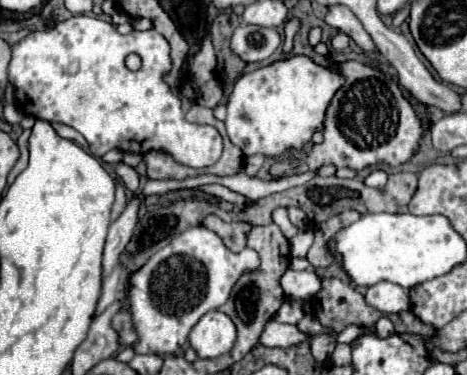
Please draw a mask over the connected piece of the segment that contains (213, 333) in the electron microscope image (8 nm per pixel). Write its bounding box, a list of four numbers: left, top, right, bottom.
[189,311,235,359]

